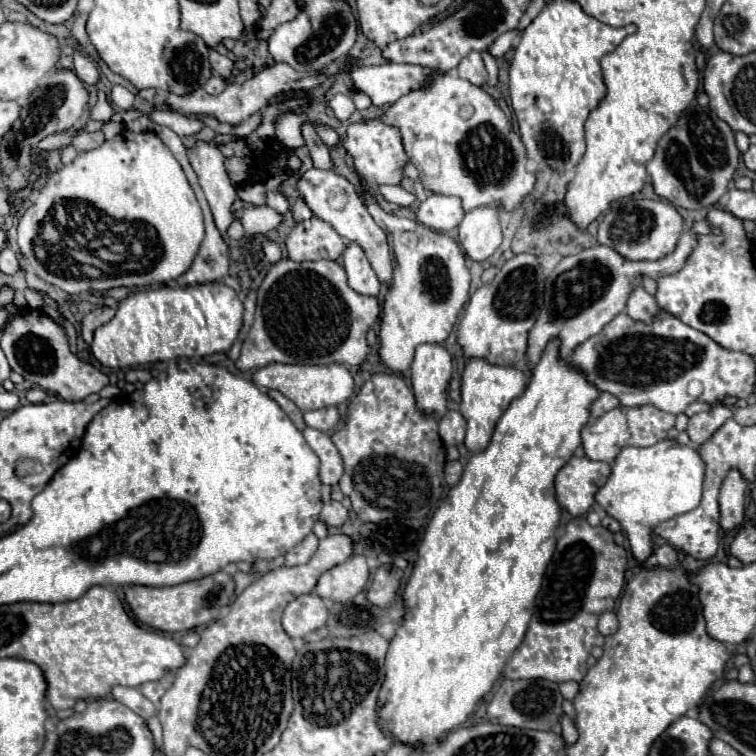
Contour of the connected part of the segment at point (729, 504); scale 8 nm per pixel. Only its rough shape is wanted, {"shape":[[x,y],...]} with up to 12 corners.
{"shape":[[729,470],[719,494],[723,530],[743,524],[747,480]]}

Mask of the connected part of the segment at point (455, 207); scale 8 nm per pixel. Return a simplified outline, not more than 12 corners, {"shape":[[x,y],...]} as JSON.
{"shape":[[431,194],[417,220],[449,232],[465,212],[457,196]]}

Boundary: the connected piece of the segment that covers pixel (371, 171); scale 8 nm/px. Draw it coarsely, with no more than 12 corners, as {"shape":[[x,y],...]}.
{"shape":[[379,118],[347,126],[347,164],[367,188],[401,184],[401,132]]}

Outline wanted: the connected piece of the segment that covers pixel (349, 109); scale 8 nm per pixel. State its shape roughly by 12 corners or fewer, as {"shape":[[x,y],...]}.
{"shape":[[337,94],[329,100],[341,124],[351,118],[355,104],[349,96]]}

